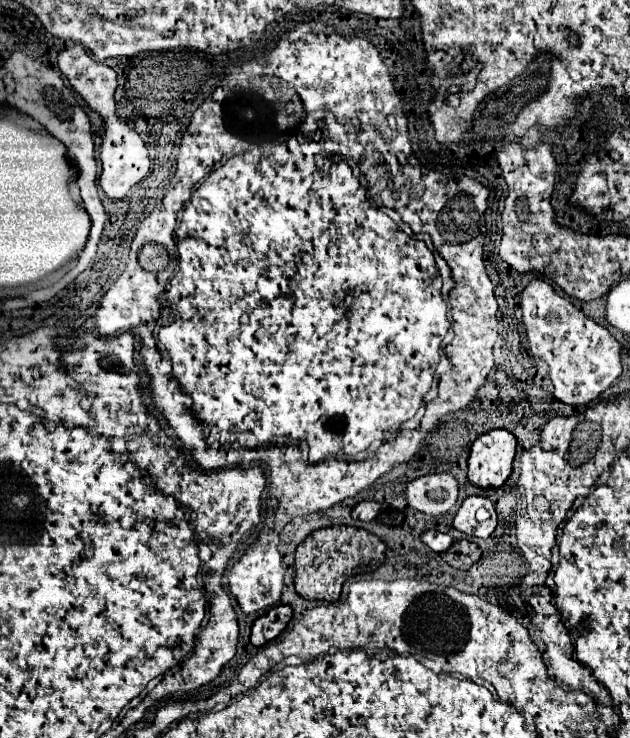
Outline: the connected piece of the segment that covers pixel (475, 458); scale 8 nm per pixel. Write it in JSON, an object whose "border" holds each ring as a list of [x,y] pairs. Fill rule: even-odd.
{"border":[[[508,430],[478,436],[468,458],[468,480],[480,488],[498,488],[512,472],[516,438]]]}

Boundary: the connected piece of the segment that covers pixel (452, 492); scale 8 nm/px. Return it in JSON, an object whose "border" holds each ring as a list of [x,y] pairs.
{"border":[[[448,472],[420,476],[406,484],[406,498],[414,510],[442,516],[456,504],[458,482]]]}

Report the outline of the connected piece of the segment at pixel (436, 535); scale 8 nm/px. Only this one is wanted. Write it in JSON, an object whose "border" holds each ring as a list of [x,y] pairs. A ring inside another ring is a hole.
{"border":[[[426,530],[426,532],[422,532],[420,540],[422,540],[428,548],[432,548],[434,552],[444,552],[444,550],[448,550],[450,544],[454,542],[452,536],[444,534],[444,532],[438,532],[438,530]]]}

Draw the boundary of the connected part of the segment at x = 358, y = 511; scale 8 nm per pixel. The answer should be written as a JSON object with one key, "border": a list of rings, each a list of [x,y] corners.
{"border":[[[364,500],[364,502],[358,502],[352,510],[352,518],[354,520],[360,520],[360,522],[372,522],[380,512],[380,504],[374,502],[374,500]]]}

